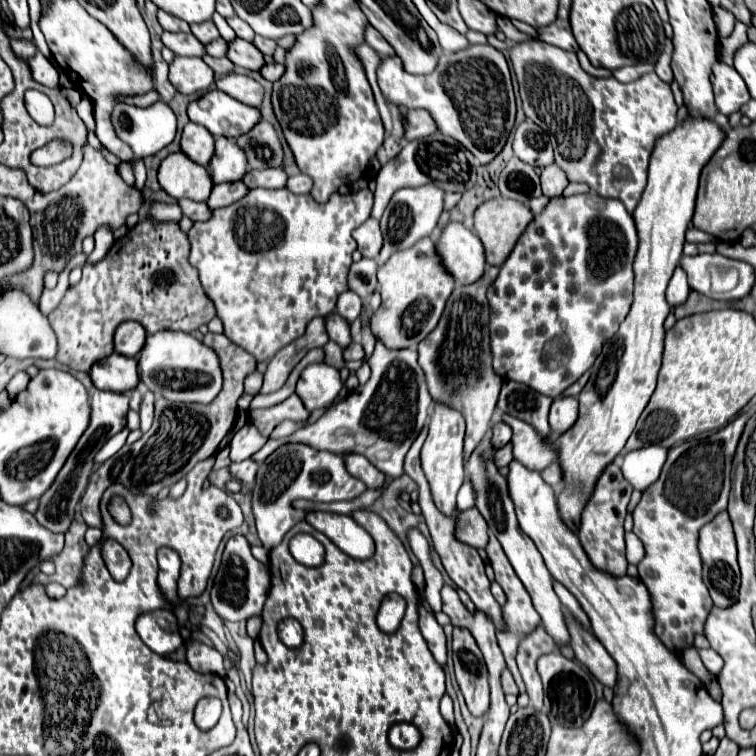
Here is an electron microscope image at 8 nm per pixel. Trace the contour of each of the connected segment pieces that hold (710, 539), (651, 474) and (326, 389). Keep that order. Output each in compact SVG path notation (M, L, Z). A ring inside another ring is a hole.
M720 512L712 522L708 522L700 530L700 554L702 554L702 564L704 564L704 582L710 590L710 596L716 606L730 606L738 598L738 588L740 588L740 570L738 570L738 560L736 560L736 540L732 532L732 522L728 518L728 512Z
M648 446L634 452L624 454L622 460L622 474L624 478L636 488L646 490L650 484L654 484L660 476L660 470L666 460L666 448L660 446Z
M324 362L308 364L296 384L296 394L302 398L304 406L310 412L326 404L332 404L338 392L340 392L340 372Z

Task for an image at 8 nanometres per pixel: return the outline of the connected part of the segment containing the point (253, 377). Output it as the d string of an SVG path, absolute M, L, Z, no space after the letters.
M258 370L250 372L246 376L246 380L244 380L244 392L248 392L248 394L254 396L254 394L258 394L260 386L262 386L262 372L258 372Z

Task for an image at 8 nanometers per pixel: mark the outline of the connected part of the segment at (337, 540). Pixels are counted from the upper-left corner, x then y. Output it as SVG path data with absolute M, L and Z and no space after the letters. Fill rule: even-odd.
M310 512L306 520L316 530L334 540L334 544L348 556L364 560L374 554L372 536L360 524L356 524L352 516L332 514L332 512Z

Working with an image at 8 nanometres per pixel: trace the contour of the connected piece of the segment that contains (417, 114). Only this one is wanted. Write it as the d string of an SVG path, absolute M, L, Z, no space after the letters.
M406 110L402 128L404 128L404 134L402 134L404 140L424 138L424 136L430 136L432 132L436 132L436 124L426 110Z

